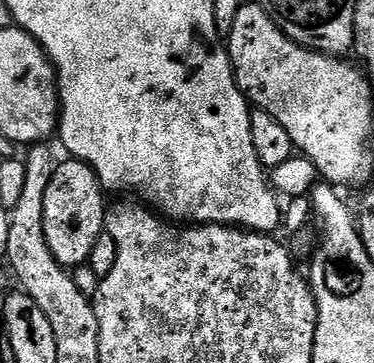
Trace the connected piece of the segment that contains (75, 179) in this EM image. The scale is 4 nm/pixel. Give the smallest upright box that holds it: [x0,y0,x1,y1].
[44,159,106,268]

